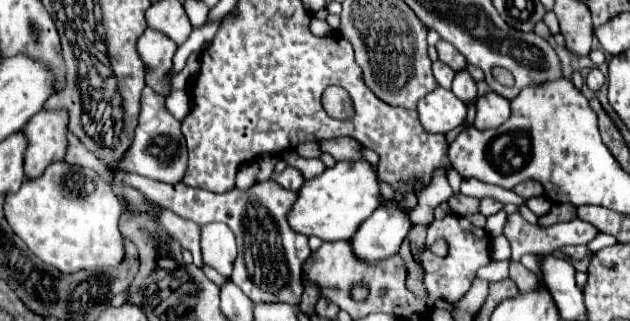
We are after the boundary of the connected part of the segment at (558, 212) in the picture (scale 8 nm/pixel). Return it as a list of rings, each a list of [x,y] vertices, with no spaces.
[[[554,203],[552,209],[544,217],[538,219],[538,223],[546,227],[546,225],[554,225],[558,221],[570,221],[574,217],[576,217],[576,207],[574,205],[570,205],[570,203]]]

